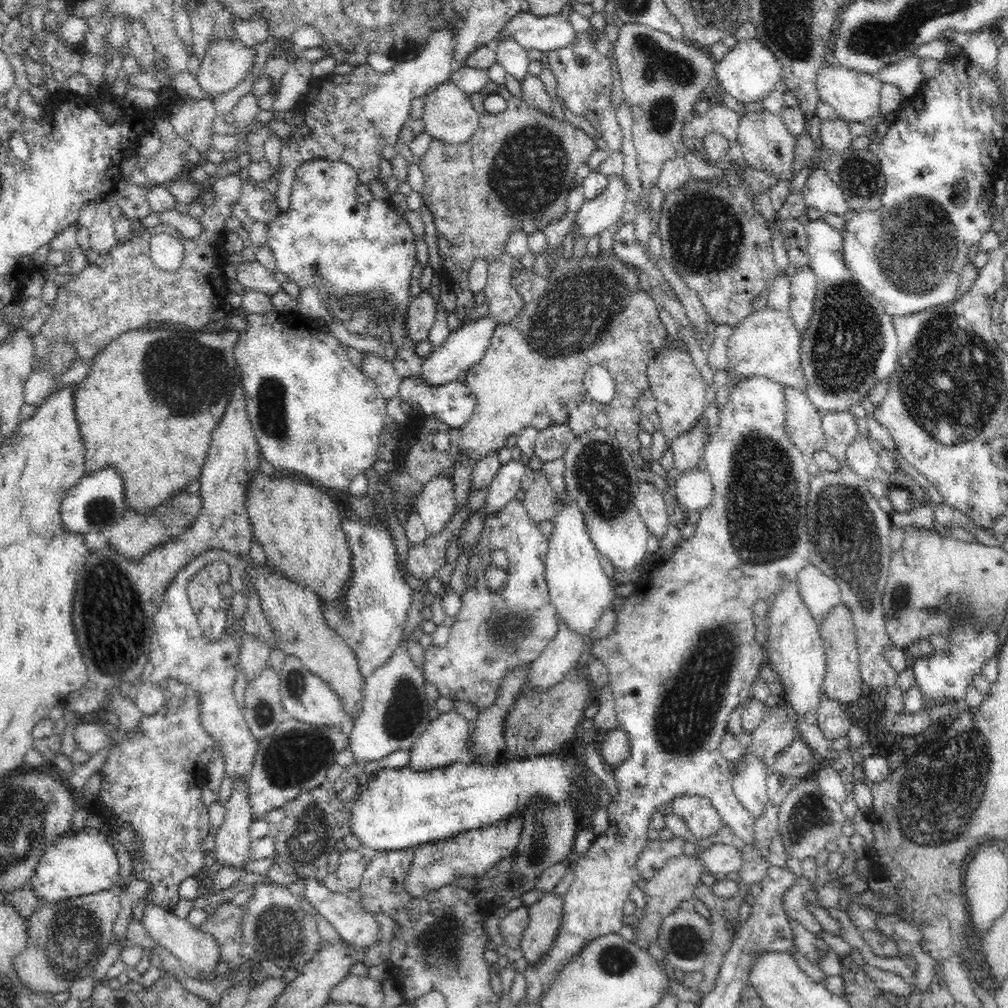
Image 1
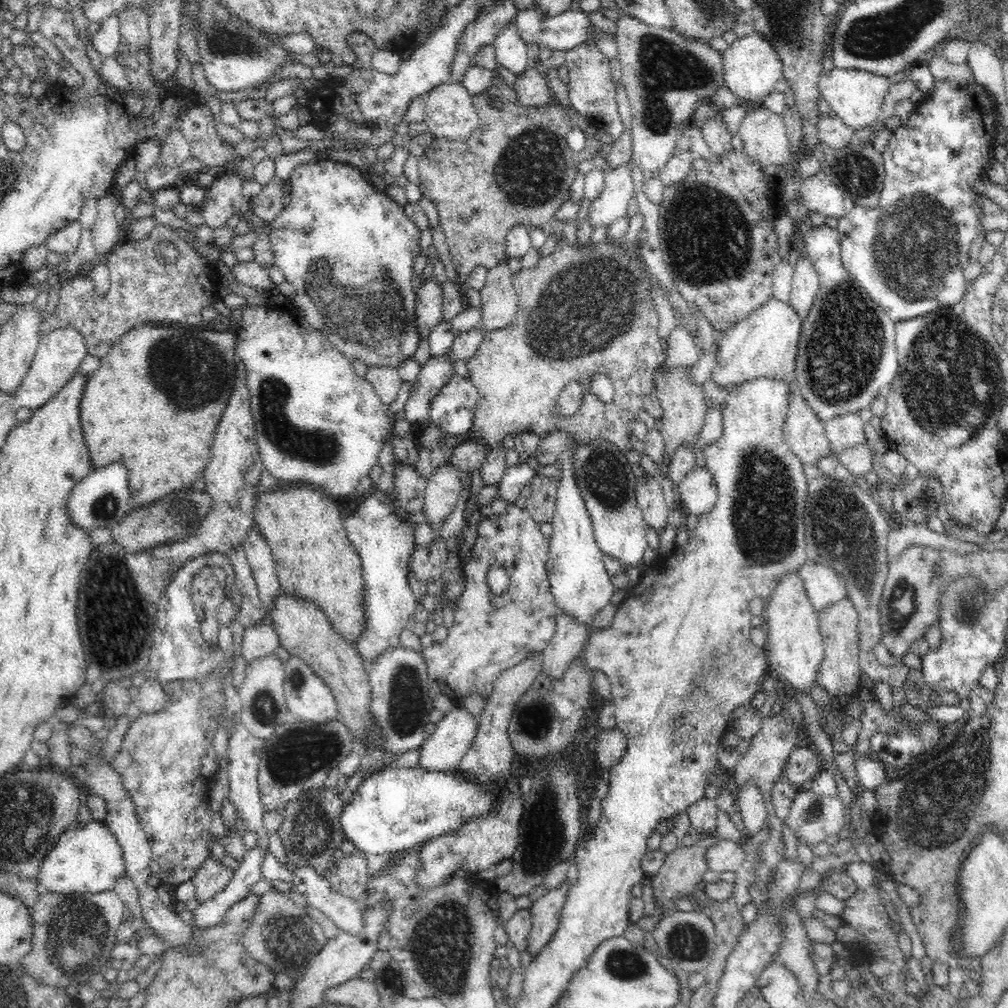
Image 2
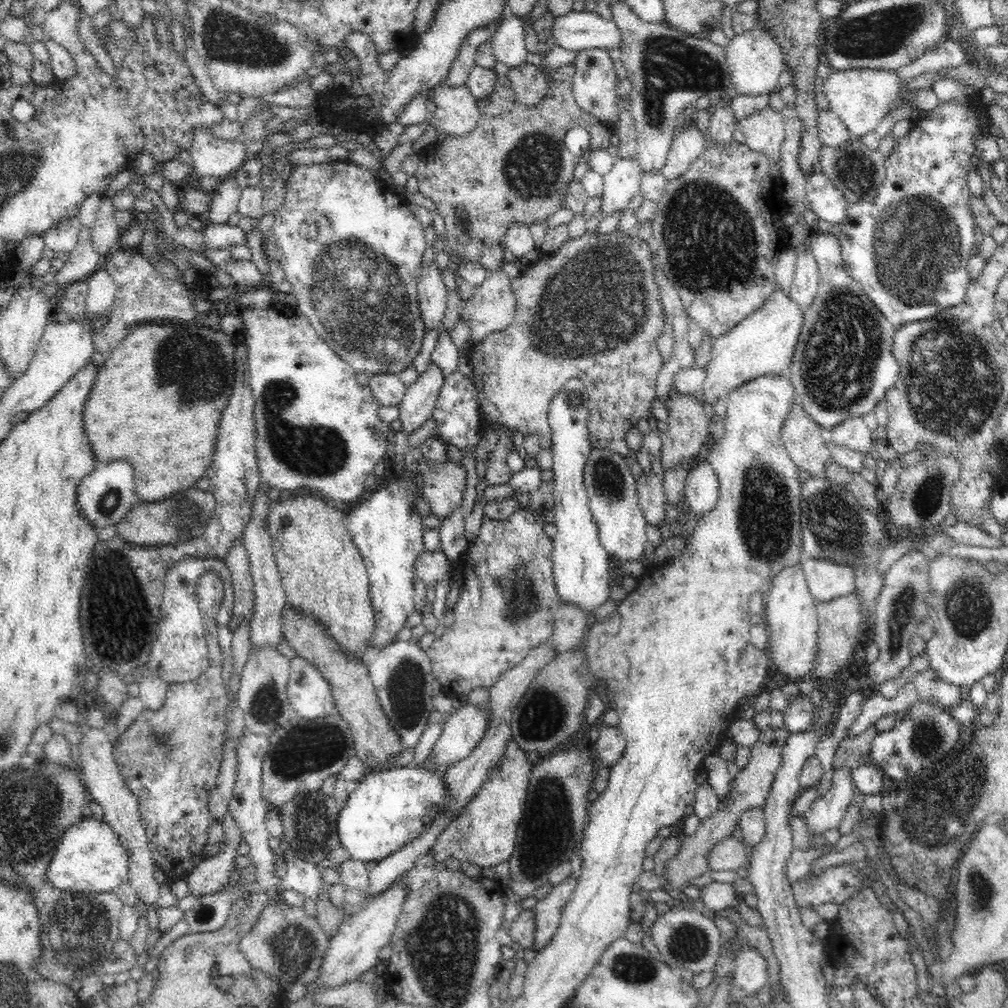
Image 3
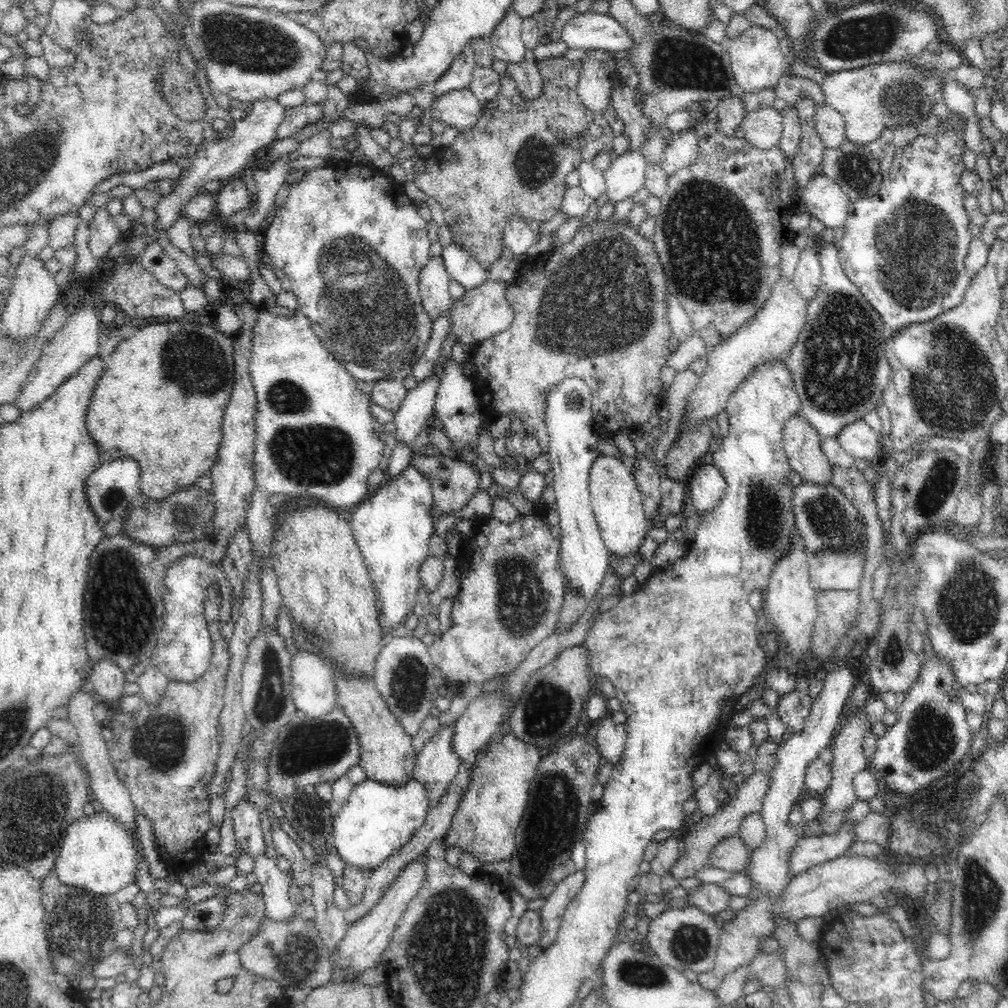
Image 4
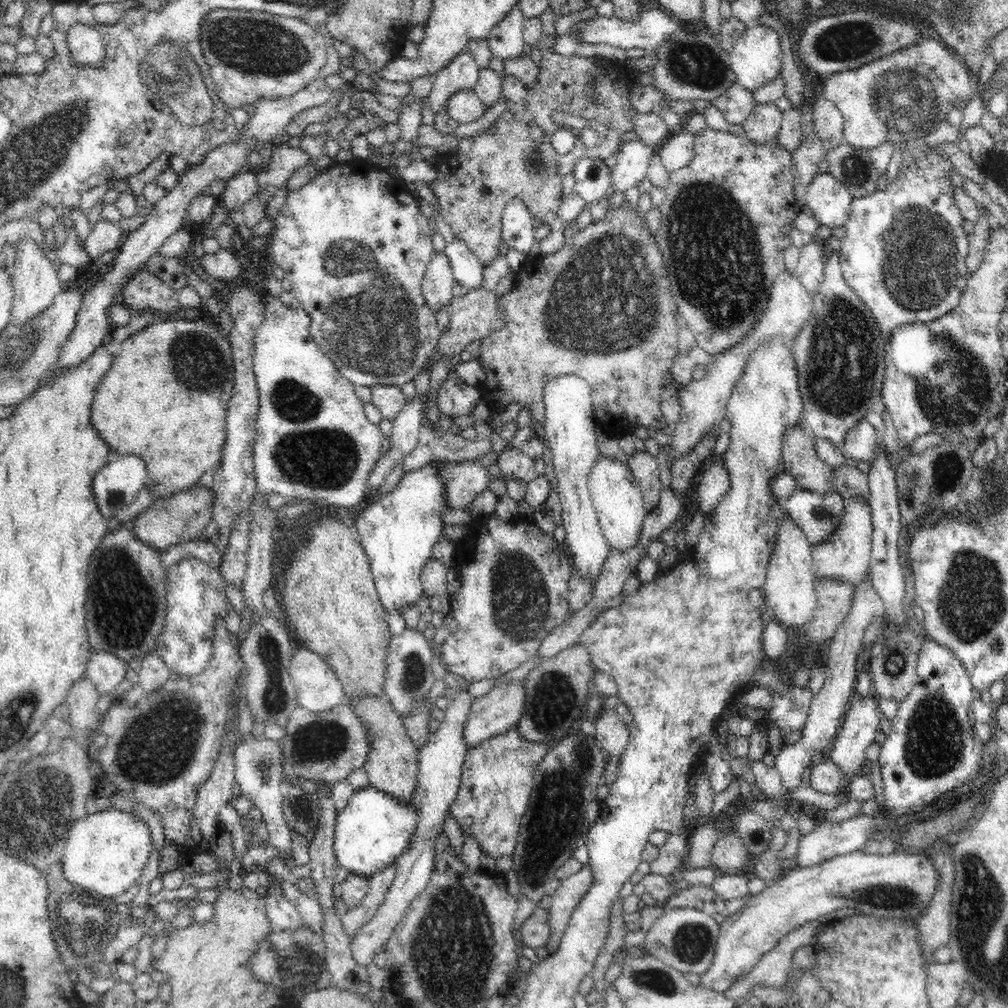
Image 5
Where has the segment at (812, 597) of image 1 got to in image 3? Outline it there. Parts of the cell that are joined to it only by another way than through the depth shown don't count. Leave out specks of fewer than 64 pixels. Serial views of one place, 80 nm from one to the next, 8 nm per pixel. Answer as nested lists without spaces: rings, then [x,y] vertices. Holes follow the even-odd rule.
[[[804,558],[802,567],[811,596],[817,603],[846,596],[855,589],[855,572],[847,564]]]

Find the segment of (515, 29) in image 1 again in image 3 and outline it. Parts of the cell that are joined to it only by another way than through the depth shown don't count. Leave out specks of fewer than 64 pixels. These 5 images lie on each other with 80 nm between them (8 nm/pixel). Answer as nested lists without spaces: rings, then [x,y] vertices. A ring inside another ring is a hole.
[[[570,11],[565,15],[556,17],[551,28],[552,38],[555,46],[566,50],[581,51],[584,49],[611,49],[619,48],[621,34],[616,26],[615,20],[604,19],[594,11]]]

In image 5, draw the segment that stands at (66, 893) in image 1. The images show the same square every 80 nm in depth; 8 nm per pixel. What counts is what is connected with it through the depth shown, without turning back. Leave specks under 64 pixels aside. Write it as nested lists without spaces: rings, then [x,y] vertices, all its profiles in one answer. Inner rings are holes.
[[[109,808],[74,821],[63,848],[61,867],[66,880],[80,888],[114,898],[140,880],[151,848],[150,827],[142,819]]]

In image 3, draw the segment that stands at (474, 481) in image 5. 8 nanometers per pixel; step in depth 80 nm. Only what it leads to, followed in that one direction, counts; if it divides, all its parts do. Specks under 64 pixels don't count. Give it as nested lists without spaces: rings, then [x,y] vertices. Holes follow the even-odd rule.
[[[418,449],[405,456],[405,469],[424,477],[423,496],[427,500],[427,513],[445,519],[463,499],[467,472],[461,463],[429,462]]]

